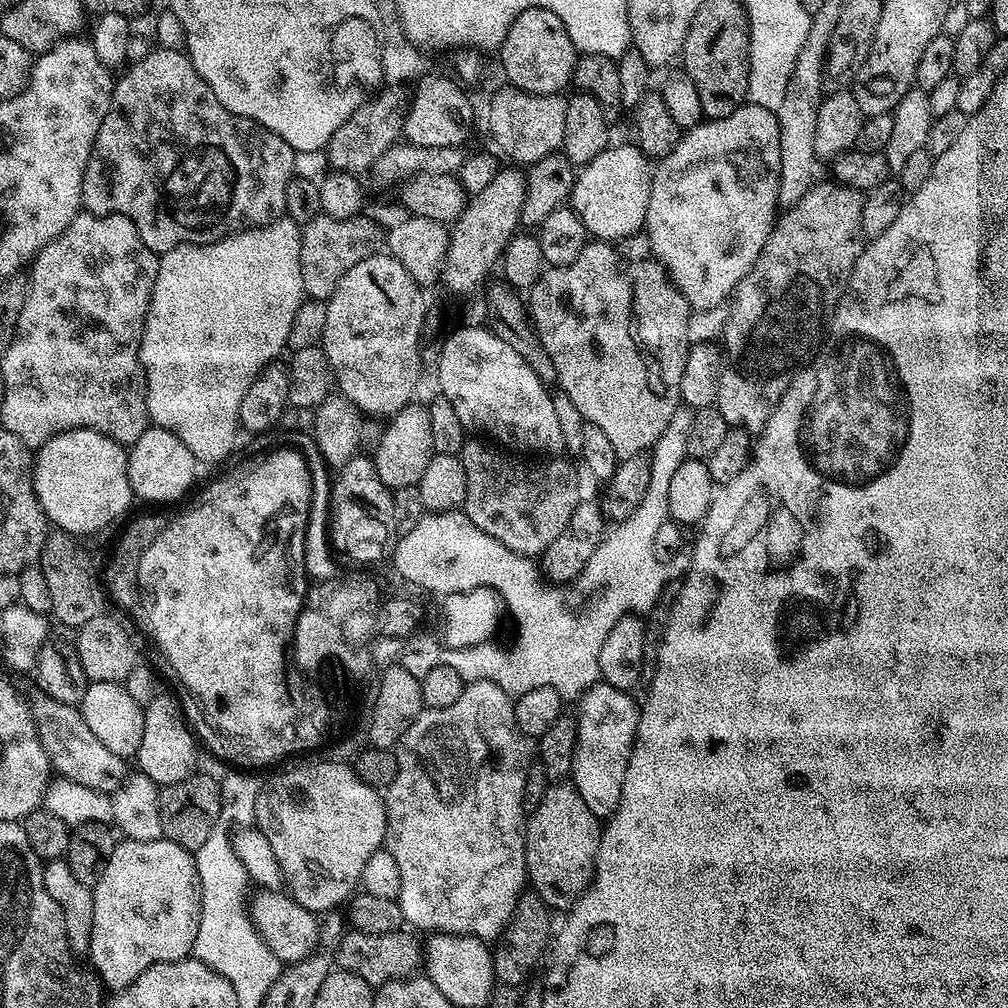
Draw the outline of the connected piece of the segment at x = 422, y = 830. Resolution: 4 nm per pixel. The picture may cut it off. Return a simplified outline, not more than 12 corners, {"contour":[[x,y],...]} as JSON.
{"contour":[[465,683],[394,751],[386,849],[424,934],[503,937],[529,741]]}

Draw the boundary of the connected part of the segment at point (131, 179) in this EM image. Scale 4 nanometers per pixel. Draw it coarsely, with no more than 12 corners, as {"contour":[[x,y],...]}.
{"contour":[[187,51],[115,81],[83,207],[157,254],[285,215],[296,151]]}

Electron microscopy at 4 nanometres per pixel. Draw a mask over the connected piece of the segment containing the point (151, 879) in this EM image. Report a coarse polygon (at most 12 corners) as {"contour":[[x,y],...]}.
{"contour":[[121,839],[92,889],[86,952],[120,993],[183,960],[200,925],[196,862]]}

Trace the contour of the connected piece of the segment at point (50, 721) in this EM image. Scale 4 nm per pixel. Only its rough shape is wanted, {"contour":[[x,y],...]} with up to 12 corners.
{"contour":[[48,704],[36,728],[53,769],[115,794],[129,761],[106,750],[79,707]]}

